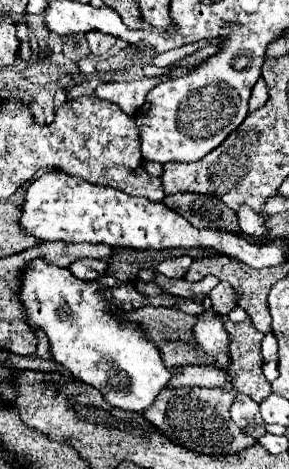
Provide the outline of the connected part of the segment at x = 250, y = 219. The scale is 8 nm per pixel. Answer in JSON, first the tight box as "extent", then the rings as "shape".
{"extent":[238,208,266,236],"shape":[[[240,208],[238,212],[238,220],[240,220],[240,230],[248,236],[264,236],[266,228],[264,228],[264,218],[254,212],[252,208]]]}

